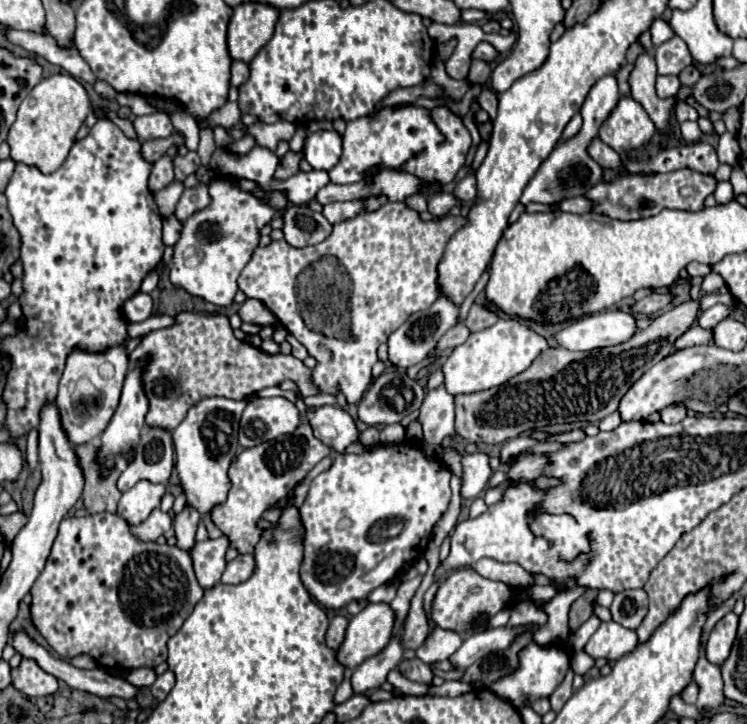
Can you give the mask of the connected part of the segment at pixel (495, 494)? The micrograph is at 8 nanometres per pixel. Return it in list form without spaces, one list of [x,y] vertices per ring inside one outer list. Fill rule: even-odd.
[[[504,481],[500,487],[494,487],[494,489],[488,489],[486,493],[484,493],[484,501],[486,501],[486,505],[494,505],[494,503],[498,503],[500,499],[502,499],[502,493],[504,493],[504,487],[508,485],[508,481]]]

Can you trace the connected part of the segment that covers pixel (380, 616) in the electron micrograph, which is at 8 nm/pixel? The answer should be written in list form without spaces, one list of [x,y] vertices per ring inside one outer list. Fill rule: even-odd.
[[[370,603],[352,617],[346,639],[338,649],[338,661],[344,667],[358,667],[368,657],[378,655],[390,641],[396,615],[388,603]]]

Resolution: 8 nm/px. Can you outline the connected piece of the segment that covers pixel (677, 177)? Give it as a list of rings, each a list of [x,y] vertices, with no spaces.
[[[676,169],[670,173],[656,175],[632,175],[618,173],[610,181],[600,181],[598,185],[586,191],[586,199],[592,203],[592,211],[606,215],[618,221],[636,221],[658,215],[662,209],[680,209],[680,211],[702,211],[704,199],[716,191],[718,179],[694,169]]]

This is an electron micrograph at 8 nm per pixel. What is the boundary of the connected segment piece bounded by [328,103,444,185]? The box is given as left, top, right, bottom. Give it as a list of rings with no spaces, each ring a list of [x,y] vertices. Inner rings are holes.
[[[412,103],[384,107],[374,117],[360,117],[346,125],[344,133],[344,151],[336,167],[328,171],[332,183],[356,183],[362,181],[380,169],[404,171],[404,163],[416,155],[420,155],[426,147],[436,147],[444,143],[442,131],[432,121],[432,111],[426,107],[418,107]]]

